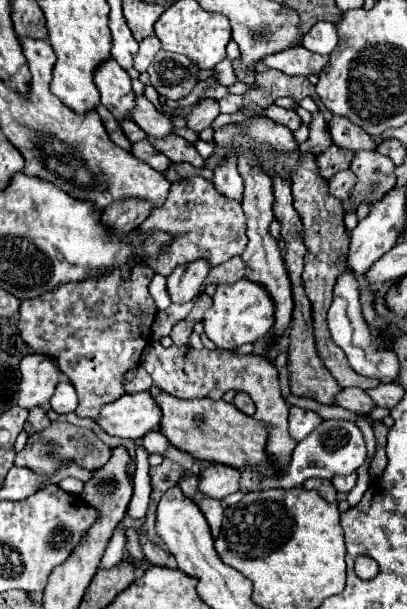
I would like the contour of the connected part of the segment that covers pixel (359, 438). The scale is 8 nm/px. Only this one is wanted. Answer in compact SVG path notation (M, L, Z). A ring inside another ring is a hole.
M329 419L329 421L323 421L323 425L319 425L315 429L315 433L311 433L301 443L297 443L297 447L291 455L291 465L283 477L278 479L265 477L261 480L260 486L262 489L269 489L269 487L291 489L291 487L301 485L305 479L311 479L311 477L331 479L337 475L351 475L363 463L365 463L365 439L363 439L363 433L359 431L359 427L355 423L349 423L349 421Z

